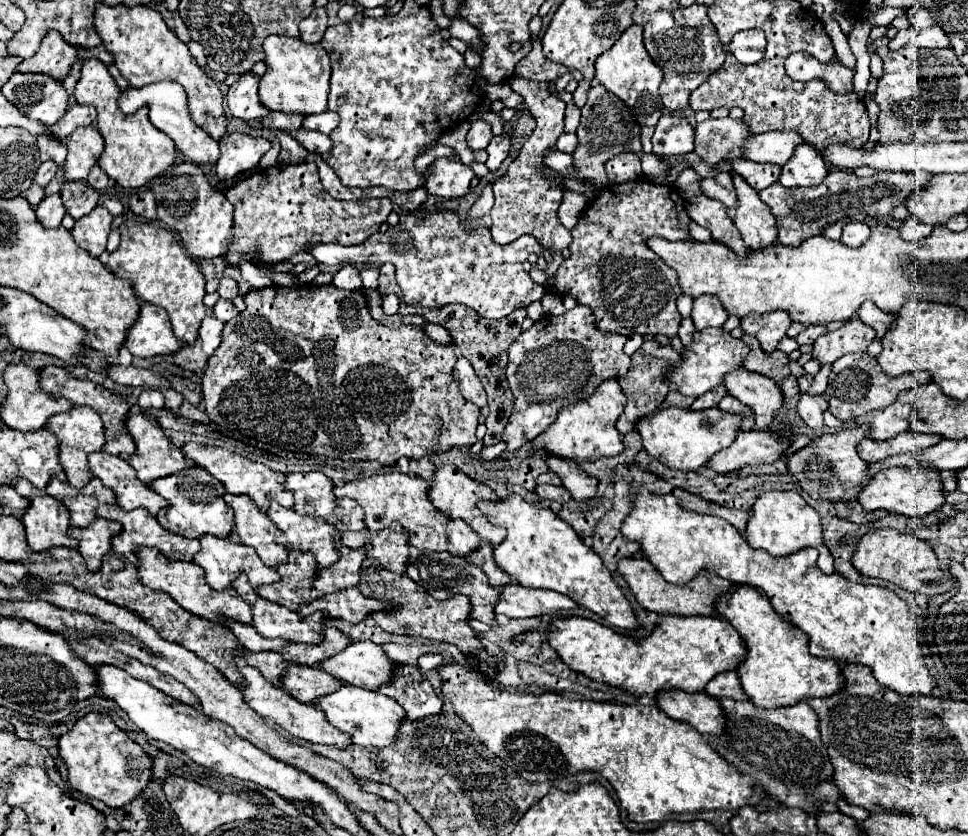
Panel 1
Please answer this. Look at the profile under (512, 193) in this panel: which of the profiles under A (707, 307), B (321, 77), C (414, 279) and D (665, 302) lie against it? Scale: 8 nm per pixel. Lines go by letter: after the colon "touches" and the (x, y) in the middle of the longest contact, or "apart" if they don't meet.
A: apart
B: apart
C: touches (513, 239)
D: touches (571, 238)

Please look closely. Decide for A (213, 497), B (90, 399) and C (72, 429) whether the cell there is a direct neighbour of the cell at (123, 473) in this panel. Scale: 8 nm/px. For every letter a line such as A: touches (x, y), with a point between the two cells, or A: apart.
A: touches (159, 495)
B: touches (109, 453)
C: touches (87, 461)

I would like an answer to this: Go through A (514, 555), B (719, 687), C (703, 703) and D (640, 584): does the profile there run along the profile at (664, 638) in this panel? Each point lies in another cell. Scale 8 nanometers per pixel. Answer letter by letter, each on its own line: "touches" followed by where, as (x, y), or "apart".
A: touches (617, 629)
B: touches (718, 673)
C: touches (679, 689)
D: touches (688, 615)

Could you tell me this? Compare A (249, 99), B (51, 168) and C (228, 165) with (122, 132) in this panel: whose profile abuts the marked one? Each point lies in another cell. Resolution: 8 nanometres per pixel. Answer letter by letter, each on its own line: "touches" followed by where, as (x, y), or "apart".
A: apart
B: apart
C: apart

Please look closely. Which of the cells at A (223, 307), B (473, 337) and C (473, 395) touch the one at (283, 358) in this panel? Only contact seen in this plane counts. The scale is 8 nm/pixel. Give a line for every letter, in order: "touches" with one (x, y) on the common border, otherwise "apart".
A: touches (232, 318)
B: touches (456, 348)
C: touches (458, 386)

